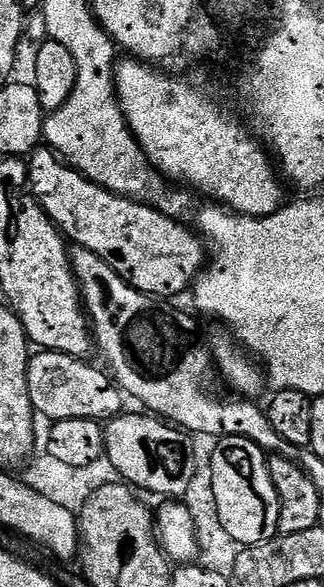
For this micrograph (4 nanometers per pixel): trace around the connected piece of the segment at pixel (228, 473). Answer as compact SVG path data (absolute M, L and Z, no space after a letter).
M243 436L216 439L214 446L217 447L207 462L207 469L211 472L211 484L215 484L219 520L223 520L223 528L227 528L231 540L244 548L278 537L279 496L271 480L266 451Z

